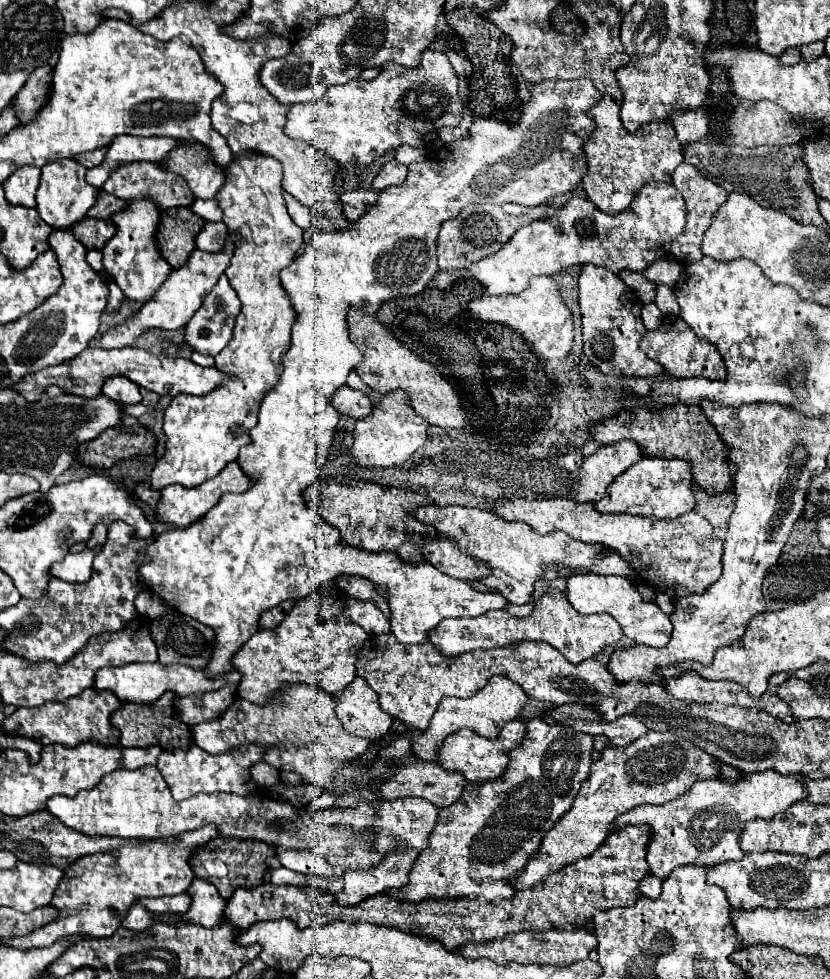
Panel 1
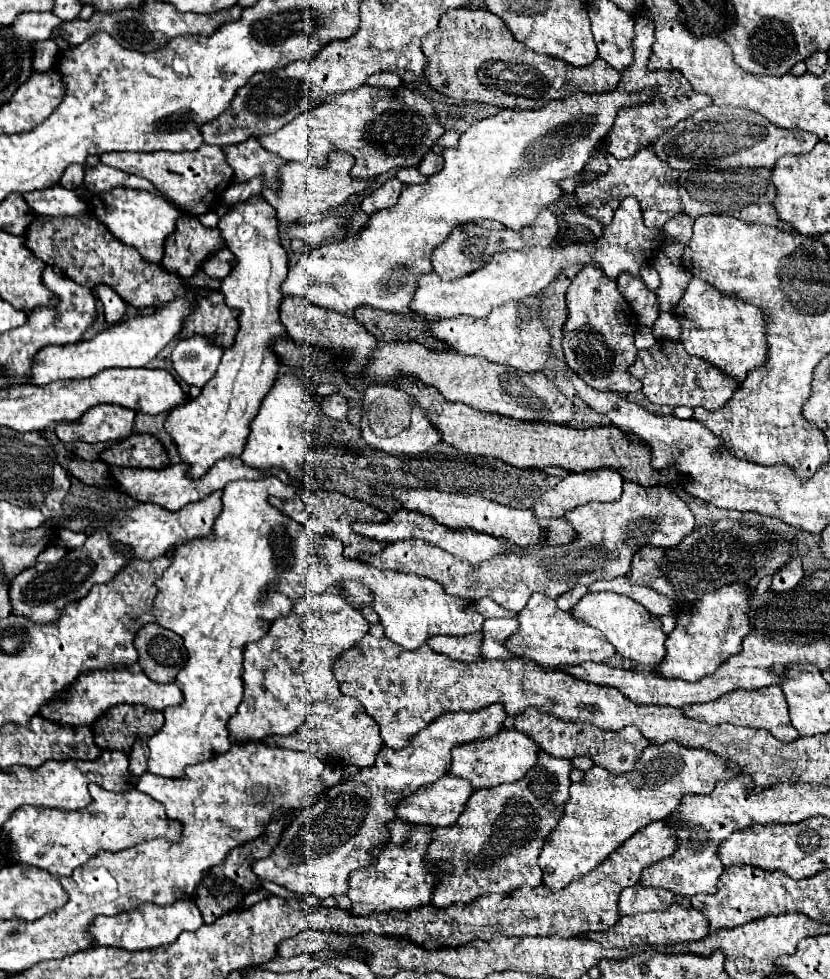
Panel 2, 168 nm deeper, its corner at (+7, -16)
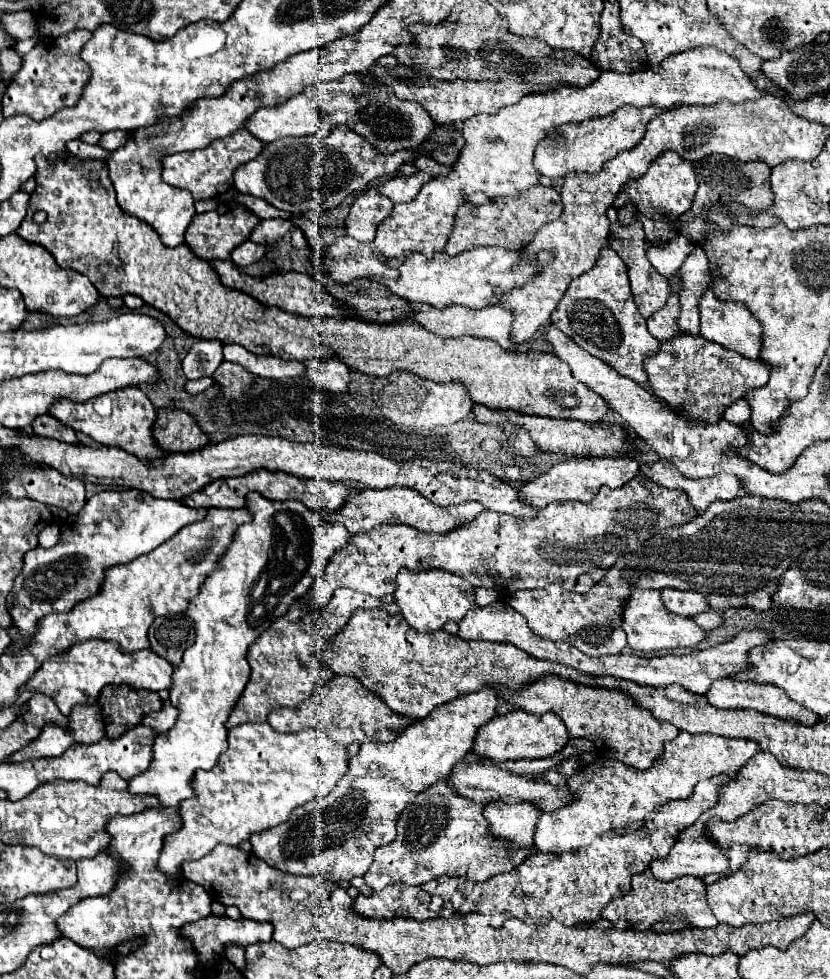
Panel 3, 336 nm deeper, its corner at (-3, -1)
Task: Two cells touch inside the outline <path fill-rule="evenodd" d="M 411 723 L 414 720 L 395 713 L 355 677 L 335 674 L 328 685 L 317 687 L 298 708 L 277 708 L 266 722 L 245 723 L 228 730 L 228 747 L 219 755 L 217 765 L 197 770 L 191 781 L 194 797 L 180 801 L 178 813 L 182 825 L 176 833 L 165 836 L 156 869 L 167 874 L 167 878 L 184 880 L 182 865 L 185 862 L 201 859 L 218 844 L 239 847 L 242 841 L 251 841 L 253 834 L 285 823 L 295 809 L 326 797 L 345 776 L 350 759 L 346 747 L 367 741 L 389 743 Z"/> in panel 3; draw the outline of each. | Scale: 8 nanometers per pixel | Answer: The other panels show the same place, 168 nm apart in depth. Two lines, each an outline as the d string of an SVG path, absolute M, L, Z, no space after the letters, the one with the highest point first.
M336 675L328 681L328 685L317 687L298 708L277 708L269 714L266 720L269 725L280 733L295 733L302 729L319 729L335 743L349 747L352 743L389 743L395 740L403 728L408 727L414 720L401 717L385 702L363 687L355 677Z
M269 722L245 723L244 725L239 725L238 727L228 730L227 742L227 750L219 755L215 767L204 770L199 769L194 774L191 781L194 797L180 801L178 805L178 813L180 813L182 825L176 833L165 836L163 848L161 849L156 865L156 869L158 869L160 873L167 874L167 878L184 880L182 865L185 864L185 862L201 859L201 857L210 853L218 844L239 847L239 844L241 844L242 841L251 841L253 834L267 831L267 829L272 829L272 827L277 827L278 825L285 823L285 821L288 821L291 813L295 811L295 809L298 809L299 806L305 805L306 803L309 803L309 801L320 800L323 797L326 797L327 794L335 788L339 779L345 776L348 769L348 759L350 759L347 748L345 748L344 745L335 743L335 741L327 737L327 734L323 733L323 731L314 728L302 729L302 731L297 731L295 733L280 733L275 731L275 729L269 725Z

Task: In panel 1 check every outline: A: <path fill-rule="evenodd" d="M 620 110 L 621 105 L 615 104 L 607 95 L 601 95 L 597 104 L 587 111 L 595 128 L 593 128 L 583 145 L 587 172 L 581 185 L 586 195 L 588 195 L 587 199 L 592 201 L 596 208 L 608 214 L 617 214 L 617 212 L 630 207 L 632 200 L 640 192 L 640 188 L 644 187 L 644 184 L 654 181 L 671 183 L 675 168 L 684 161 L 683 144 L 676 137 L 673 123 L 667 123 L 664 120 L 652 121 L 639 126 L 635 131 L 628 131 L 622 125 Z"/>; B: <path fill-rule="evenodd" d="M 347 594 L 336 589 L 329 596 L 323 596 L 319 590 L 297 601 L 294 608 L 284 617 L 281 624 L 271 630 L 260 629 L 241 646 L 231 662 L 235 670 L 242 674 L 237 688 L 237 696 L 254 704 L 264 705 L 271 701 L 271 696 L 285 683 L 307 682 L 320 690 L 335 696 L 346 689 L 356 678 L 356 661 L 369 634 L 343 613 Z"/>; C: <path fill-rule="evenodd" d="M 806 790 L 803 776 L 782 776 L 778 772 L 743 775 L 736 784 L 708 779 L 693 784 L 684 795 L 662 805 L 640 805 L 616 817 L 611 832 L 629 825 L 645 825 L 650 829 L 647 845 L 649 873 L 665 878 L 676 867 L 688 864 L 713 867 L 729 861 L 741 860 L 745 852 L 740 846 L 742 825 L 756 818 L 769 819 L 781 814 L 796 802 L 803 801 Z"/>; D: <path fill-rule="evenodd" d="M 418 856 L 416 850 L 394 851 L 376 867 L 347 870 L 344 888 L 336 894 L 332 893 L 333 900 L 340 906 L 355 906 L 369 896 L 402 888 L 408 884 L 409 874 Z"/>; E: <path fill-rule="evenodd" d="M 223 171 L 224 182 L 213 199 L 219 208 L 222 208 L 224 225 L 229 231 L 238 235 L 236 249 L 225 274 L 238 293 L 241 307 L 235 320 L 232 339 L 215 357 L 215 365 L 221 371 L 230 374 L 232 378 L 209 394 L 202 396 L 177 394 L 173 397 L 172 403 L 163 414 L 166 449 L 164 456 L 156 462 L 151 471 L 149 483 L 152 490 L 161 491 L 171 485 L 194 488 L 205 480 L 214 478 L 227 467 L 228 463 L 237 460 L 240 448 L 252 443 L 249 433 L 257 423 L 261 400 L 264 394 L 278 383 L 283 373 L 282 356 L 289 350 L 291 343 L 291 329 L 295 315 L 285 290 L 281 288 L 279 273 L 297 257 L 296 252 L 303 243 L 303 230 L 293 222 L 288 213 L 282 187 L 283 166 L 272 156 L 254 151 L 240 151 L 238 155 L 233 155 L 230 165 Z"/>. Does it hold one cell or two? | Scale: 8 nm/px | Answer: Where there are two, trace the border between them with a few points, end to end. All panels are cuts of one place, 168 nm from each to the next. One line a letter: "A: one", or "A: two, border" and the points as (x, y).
A: one
B: one
C: one
D: one
E: one

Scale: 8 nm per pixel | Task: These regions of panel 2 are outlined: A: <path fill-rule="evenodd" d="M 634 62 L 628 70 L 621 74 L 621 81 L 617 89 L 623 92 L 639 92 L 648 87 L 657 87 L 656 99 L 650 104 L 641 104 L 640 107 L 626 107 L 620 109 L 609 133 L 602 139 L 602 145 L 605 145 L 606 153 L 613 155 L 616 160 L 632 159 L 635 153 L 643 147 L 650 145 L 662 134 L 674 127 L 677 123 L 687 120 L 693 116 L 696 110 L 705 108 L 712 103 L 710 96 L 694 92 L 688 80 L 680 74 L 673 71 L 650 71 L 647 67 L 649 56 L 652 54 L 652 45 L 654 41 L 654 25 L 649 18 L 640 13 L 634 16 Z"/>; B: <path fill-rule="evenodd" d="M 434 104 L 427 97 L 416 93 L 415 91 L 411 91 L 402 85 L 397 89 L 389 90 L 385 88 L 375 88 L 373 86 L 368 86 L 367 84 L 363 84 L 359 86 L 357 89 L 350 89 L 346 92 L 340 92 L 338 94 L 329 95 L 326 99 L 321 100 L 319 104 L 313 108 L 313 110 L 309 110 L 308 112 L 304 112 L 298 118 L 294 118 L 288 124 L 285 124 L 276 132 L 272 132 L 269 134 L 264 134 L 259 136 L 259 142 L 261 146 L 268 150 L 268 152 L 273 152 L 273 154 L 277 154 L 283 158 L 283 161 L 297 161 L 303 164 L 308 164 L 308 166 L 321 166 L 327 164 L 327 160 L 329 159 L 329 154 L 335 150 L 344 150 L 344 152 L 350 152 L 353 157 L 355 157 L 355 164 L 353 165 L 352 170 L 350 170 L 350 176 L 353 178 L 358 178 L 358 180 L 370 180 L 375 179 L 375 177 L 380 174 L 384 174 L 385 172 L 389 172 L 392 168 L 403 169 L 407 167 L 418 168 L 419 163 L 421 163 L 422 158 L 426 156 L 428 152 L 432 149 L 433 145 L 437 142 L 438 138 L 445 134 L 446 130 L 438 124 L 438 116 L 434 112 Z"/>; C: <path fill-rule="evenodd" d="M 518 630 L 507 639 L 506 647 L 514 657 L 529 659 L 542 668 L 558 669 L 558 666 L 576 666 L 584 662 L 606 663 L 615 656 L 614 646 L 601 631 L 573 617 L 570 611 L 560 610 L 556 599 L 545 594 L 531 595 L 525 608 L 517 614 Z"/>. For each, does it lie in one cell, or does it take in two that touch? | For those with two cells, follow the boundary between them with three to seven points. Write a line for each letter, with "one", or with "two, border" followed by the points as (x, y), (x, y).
A: one
B: one
C: one

